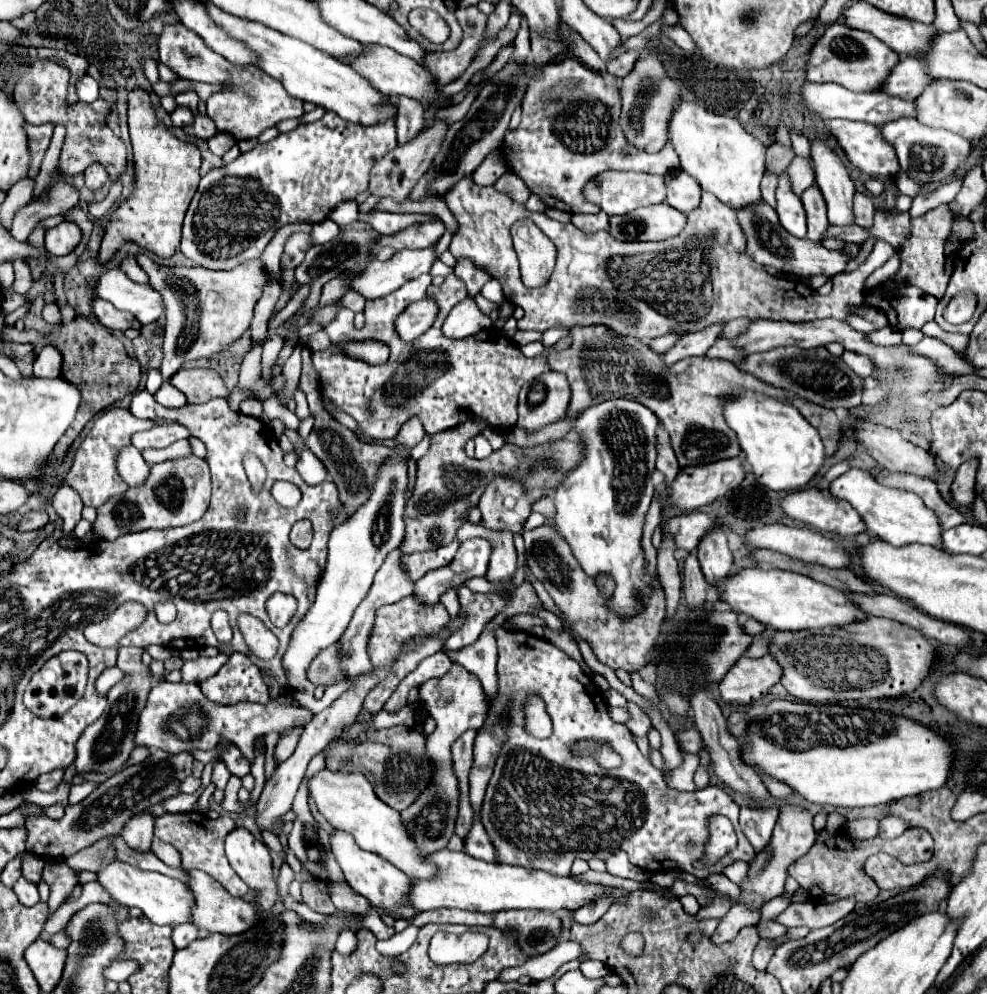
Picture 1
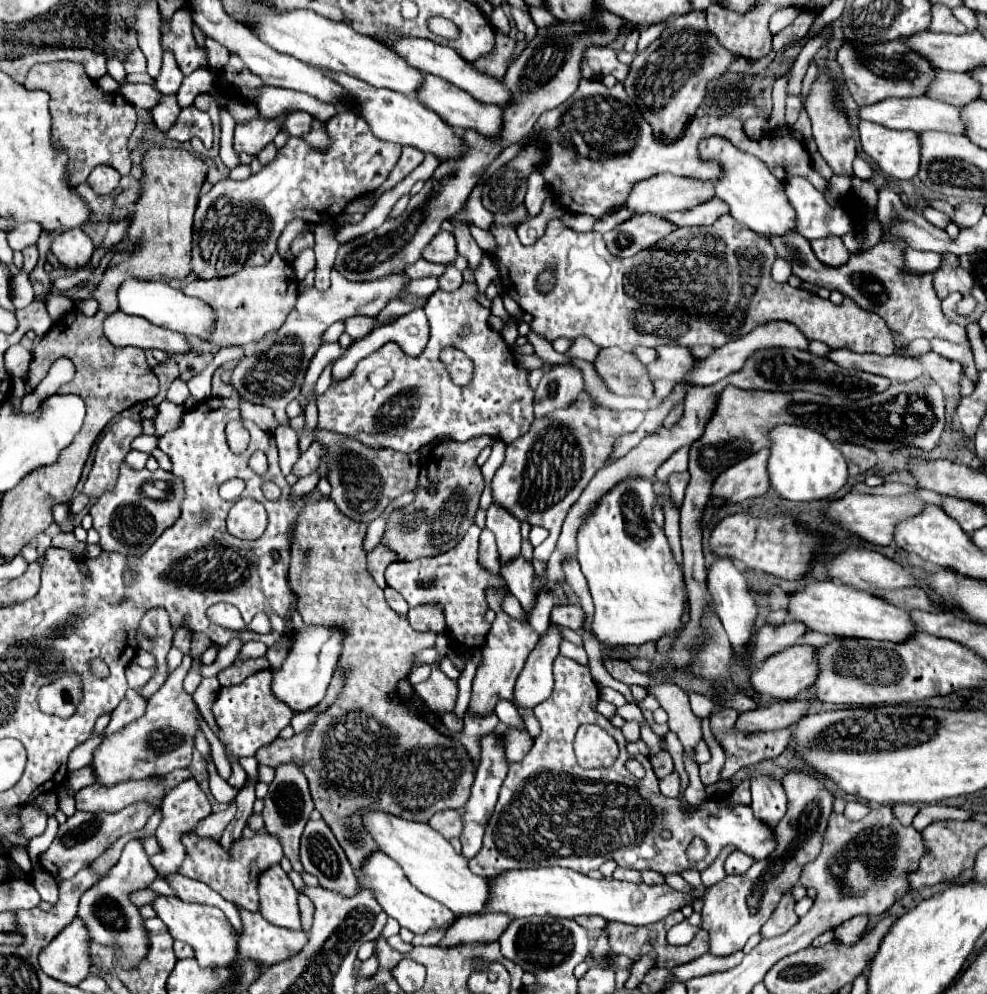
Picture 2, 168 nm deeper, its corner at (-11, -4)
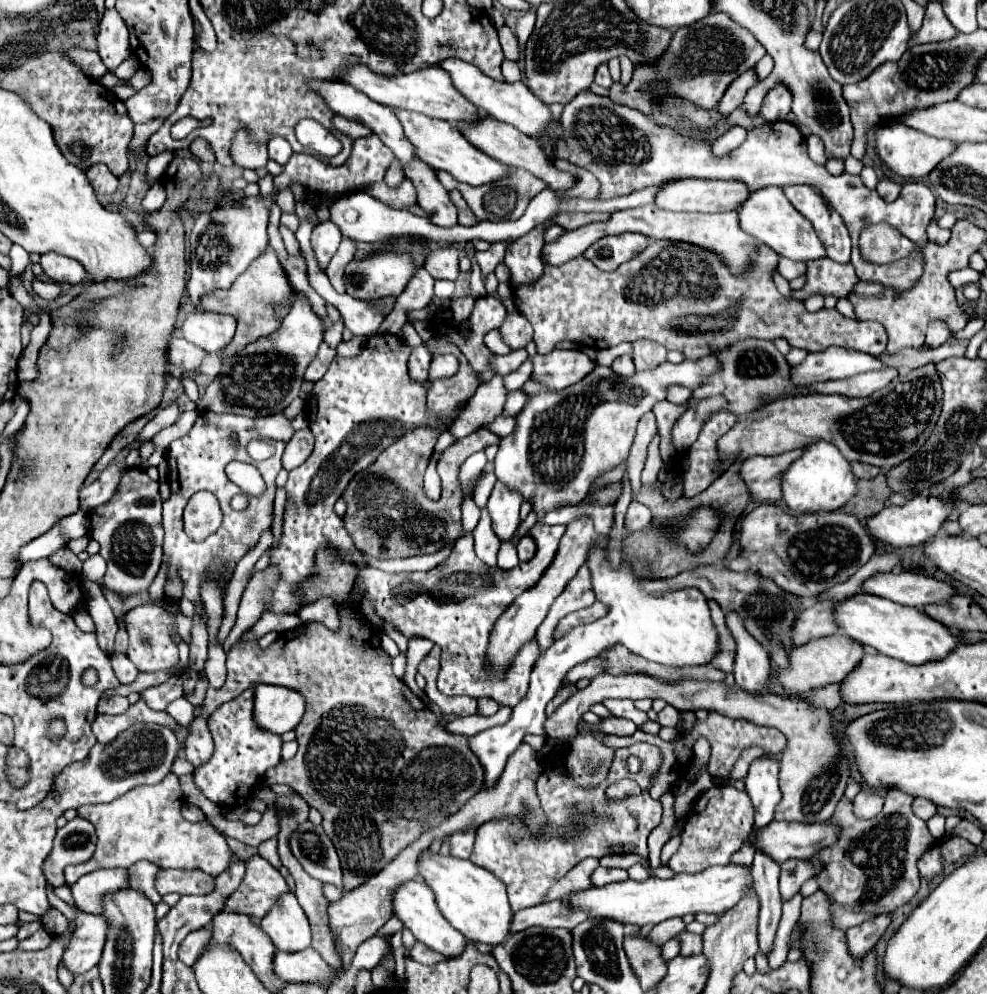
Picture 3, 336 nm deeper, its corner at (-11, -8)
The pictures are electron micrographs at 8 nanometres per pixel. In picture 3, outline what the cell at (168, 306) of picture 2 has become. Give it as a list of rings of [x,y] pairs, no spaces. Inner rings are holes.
[[[188,313],[178,321],[176,333],[208,353],[222,351],[236,333],[236,319],[222,313]]]

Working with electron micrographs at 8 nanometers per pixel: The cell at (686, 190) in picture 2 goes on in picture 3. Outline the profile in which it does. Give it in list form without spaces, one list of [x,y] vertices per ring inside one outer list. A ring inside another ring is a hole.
[[[682,179],[662,189],[656,197],[656,205],[668,211],[722,213],[738,209],[750,193],[748,185],[736,179]]]

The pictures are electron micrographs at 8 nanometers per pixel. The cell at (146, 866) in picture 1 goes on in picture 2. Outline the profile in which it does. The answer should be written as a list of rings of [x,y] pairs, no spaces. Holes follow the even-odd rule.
[[[170,873],[164,877],[166,883],[170,883],[170,887],[178,893],[180,899],[184,901],[200,901],[200,903],[206,903],[206,905],[214,905],[218,909],[224,911],[224,915],[228,917],[228,921],[232,923],[232,927],[236,931],[242,931],[242,923],[240,923],[240,915],[234,907],[234,903],[226,901],[220,893],[216,893],[212,887],[204,885],[202,881],[196,881],[196,879],[190,879],[190,877],[184,877],[180,873]]]

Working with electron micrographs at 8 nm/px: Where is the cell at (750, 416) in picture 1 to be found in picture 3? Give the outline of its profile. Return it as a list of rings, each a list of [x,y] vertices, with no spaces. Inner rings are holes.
[[[818,441],[804,449],[804,455],[790,465],[784,473],[782,493],[786,505],[796,513],[828,513],[842,509],[856,495],[856,479],[850,469],[850,463],[840,455],[840,451],[826,443]]]

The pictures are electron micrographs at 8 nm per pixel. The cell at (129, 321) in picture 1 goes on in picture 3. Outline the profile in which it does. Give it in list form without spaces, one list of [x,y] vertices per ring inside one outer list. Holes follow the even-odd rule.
[[[172,337],[170,339],[170,349],[168,349],[168,361],[176,367],[184,367],[188,373],[198,371],[202,359],[204,359],[206,351],[202,351],[200,347],[192,345],[186,339],[178,339]]]

